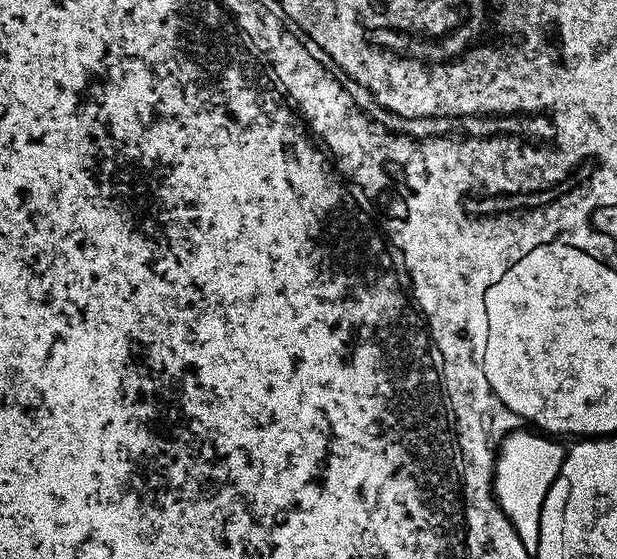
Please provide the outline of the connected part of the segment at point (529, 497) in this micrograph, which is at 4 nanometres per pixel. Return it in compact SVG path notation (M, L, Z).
M517 431L509 433L496 455L494 470L494 492L500 510L517 527L523 525L539 526L540 512L549 500L550 487L556 483L556 476L564 466L566 449L559 440L540 431Z

